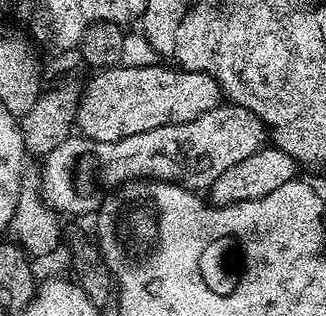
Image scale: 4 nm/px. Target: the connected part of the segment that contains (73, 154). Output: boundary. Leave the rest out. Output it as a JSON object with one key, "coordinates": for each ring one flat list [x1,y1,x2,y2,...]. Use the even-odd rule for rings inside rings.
{"coordinates":[[219,105,208,109,208,113,200,113,200,117,192,121,165,123,144,133,132,133,132,137,124,137,120,141,92,141,74,133,69,139,60,141,60,145,56,145,52,153,44,156,41,162,43,165,40,194,42,200,53,211,57,211,59,216,66,217,66,215,86,215,94,210,97,212,103,206,102,187,121,188,135,180,156,179,159,183,175,183,195,193,202,193,232,165,239,164,246,157,262,150,267,139,268,128,262,119,246,107,233,105]]}

